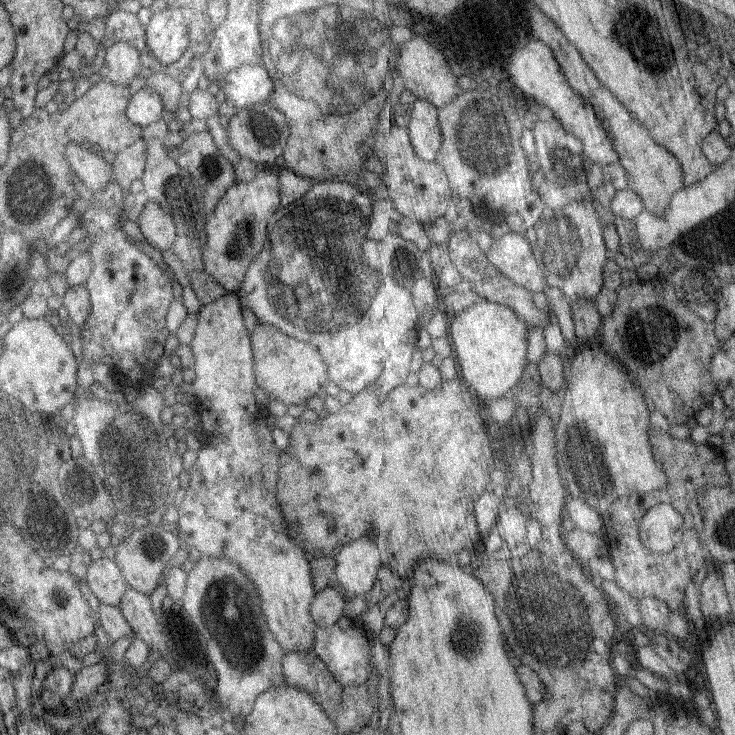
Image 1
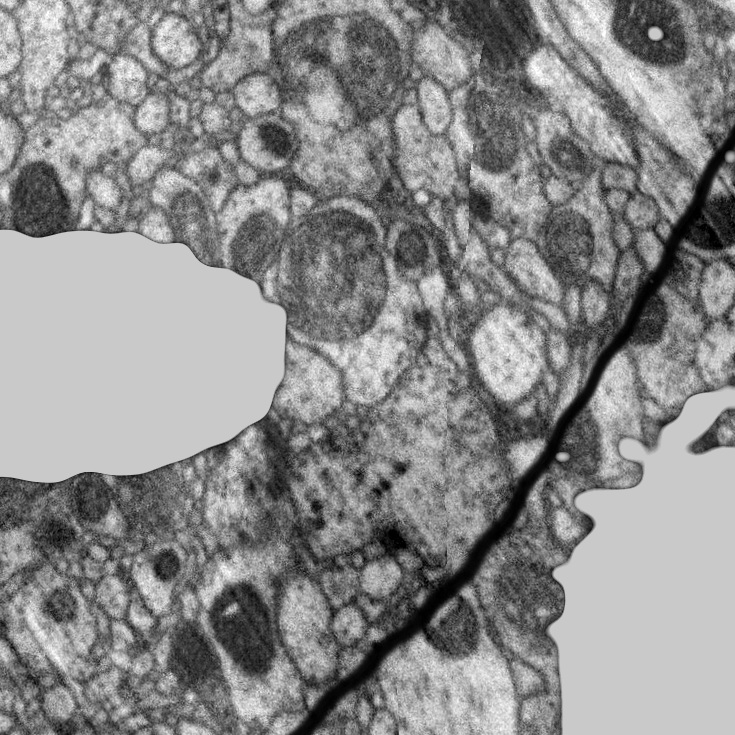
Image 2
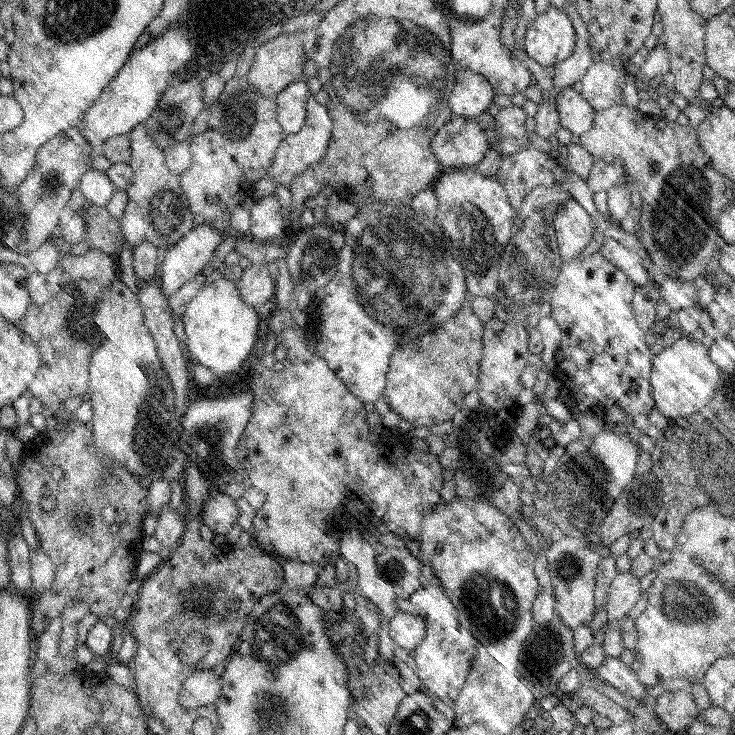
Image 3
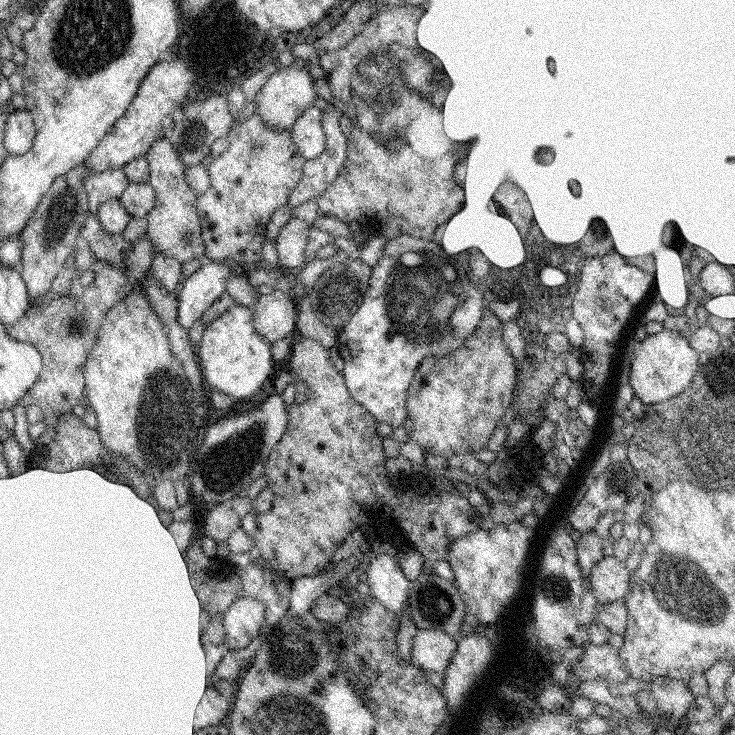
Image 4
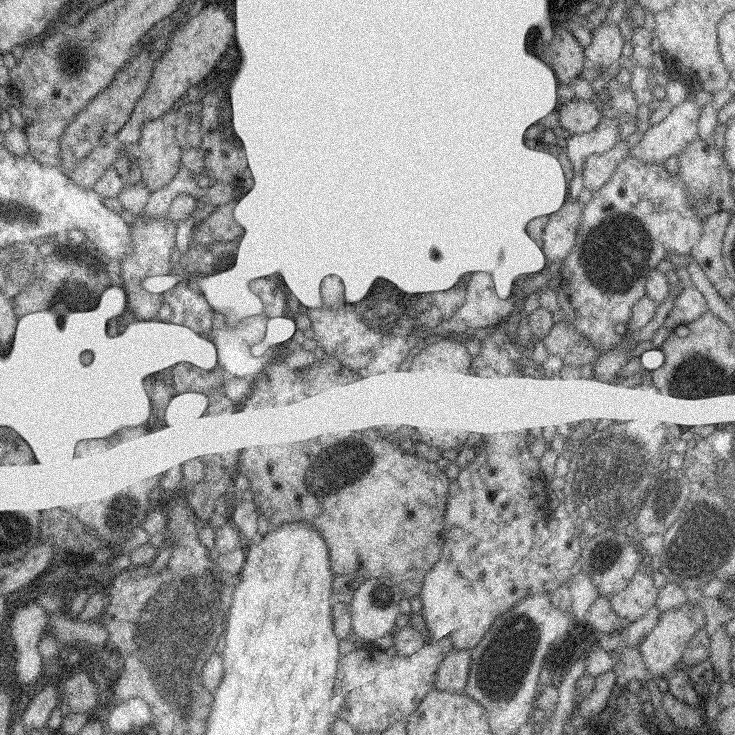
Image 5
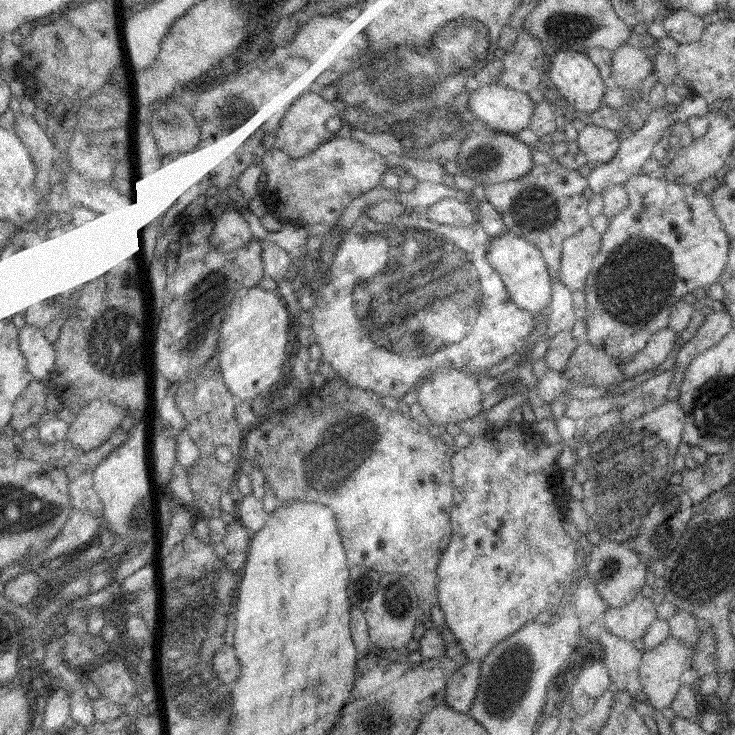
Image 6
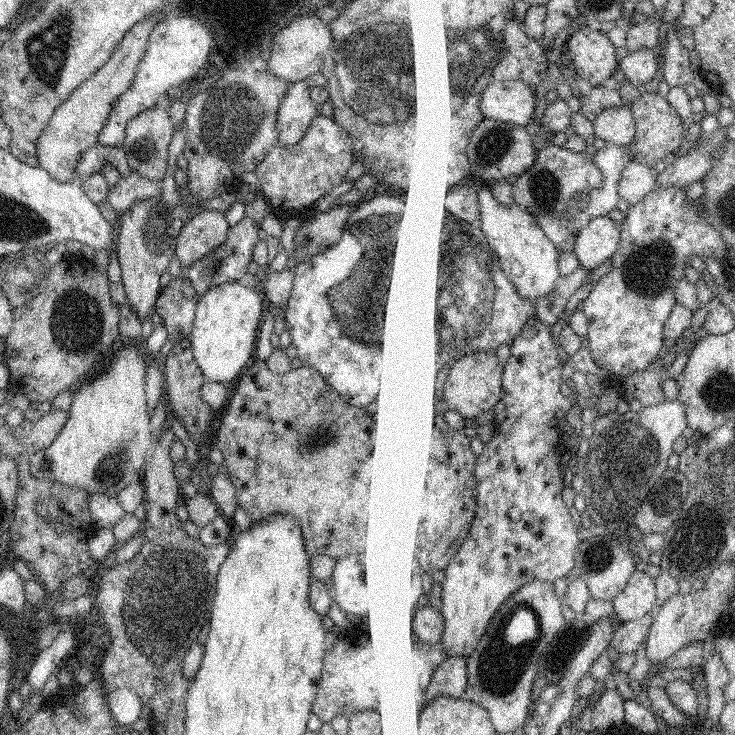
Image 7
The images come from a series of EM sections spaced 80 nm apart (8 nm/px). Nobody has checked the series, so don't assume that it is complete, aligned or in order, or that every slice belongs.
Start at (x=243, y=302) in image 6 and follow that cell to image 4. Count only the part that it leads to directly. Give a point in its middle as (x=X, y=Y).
(x=237, y=360)

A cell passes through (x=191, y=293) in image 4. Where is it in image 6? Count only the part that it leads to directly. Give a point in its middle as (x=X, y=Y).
(x=232, y=231)

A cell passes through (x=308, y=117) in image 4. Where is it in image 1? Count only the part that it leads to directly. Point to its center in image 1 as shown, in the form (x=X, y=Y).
(x=421, y=129)

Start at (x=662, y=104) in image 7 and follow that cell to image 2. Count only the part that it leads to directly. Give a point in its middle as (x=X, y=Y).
(x=41, y=198)

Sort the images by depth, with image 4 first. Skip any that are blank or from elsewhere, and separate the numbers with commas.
4, 3, 2, 1, 7, 5, 6

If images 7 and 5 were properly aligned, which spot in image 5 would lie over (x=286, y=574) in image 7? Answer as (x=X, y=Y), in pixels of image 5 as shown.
(x=303, y=595)

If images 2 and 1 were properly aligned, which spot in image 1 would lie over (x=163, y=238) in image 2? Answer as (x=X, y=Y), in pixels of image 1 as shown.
(x=159, y=230)

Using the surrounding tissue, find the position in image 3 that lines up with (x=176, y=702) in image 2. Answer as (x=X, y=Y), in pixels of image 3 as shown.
(x=559, y=697)

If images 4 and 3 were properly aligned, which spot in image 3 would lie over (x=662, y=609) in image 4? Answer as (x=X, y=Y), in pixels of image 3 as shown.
(x=671, y=621)

